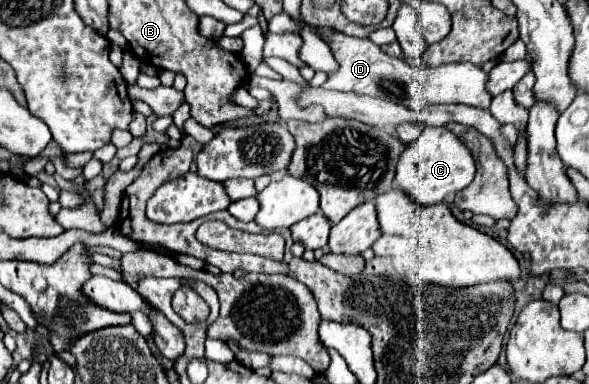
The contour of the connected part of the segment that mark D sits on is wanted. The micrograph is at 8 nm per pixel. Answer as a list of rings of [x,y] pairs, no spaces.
[[[313,27],[313,33],[327,41],[335,61],[339,63],[337,71],[327,73],[327,81],[321,85],[325,89],[353,91],[353,93],[361,93],[369,97],[379,97],[379,99],[405,105],[407,109],[413,109],[413,111],[419,111],[429,105],[449,105],[449,103],[461,103],[461,105],[471,105],[479,109],[489,109],[491,105],[493,97],[485,89],[487,73],[473,63],[415,67],[403,59],[383,53],[381,47],[371,43],[369,39],[349,37],[339,31],[331,31],[329,37],[323,37],[317,27]]]

